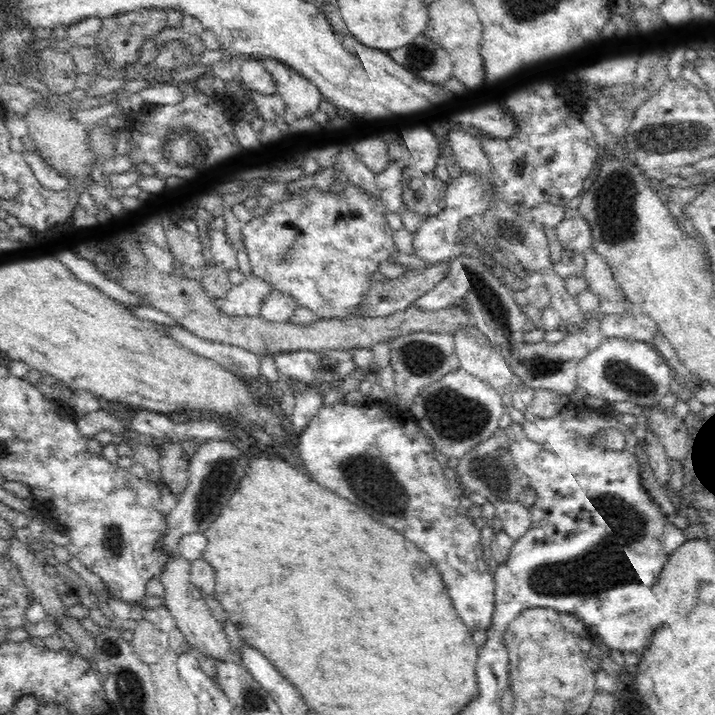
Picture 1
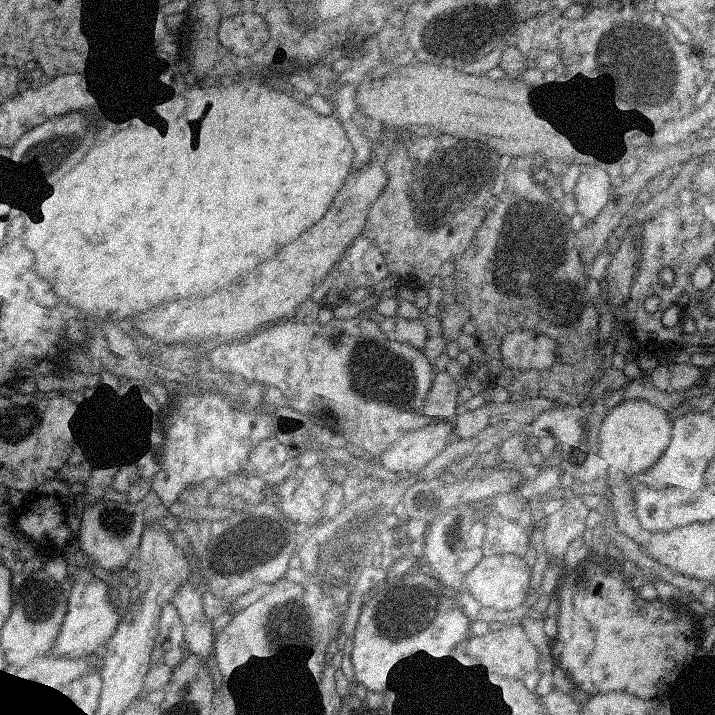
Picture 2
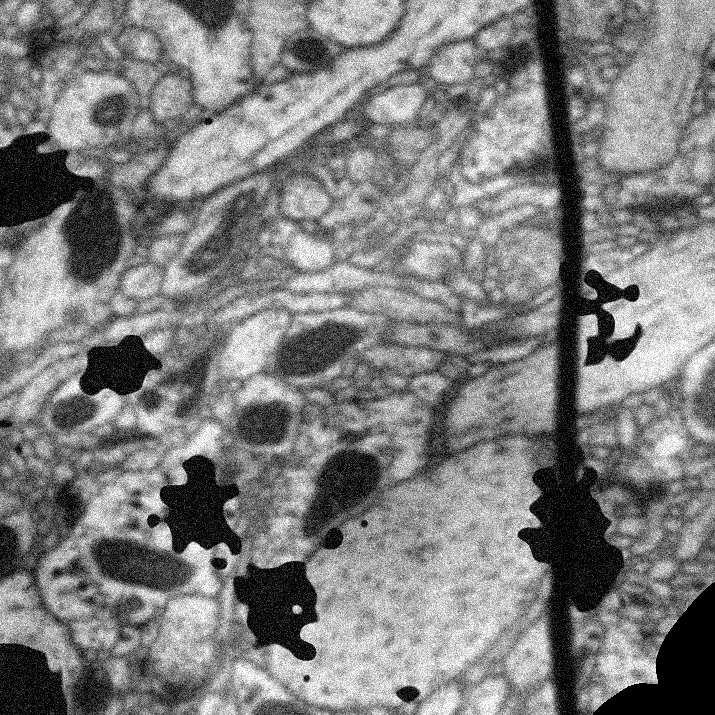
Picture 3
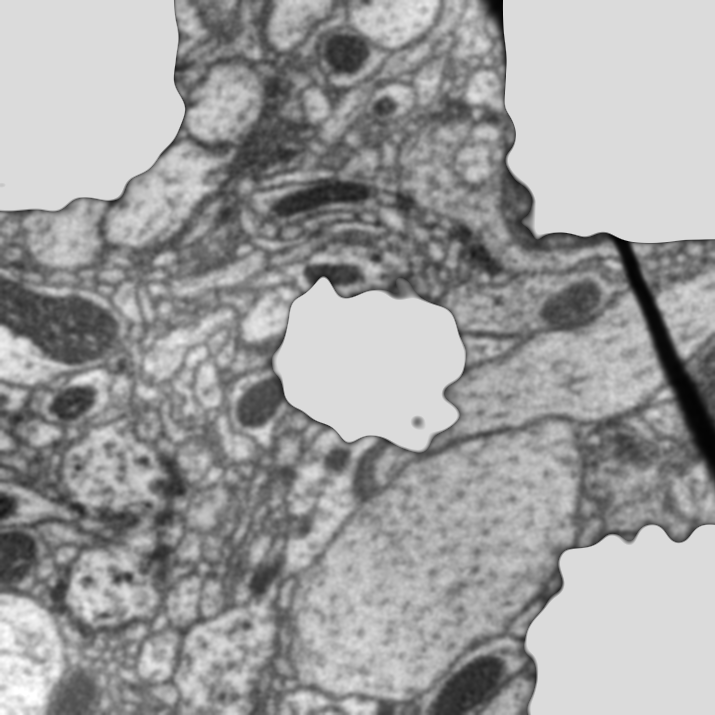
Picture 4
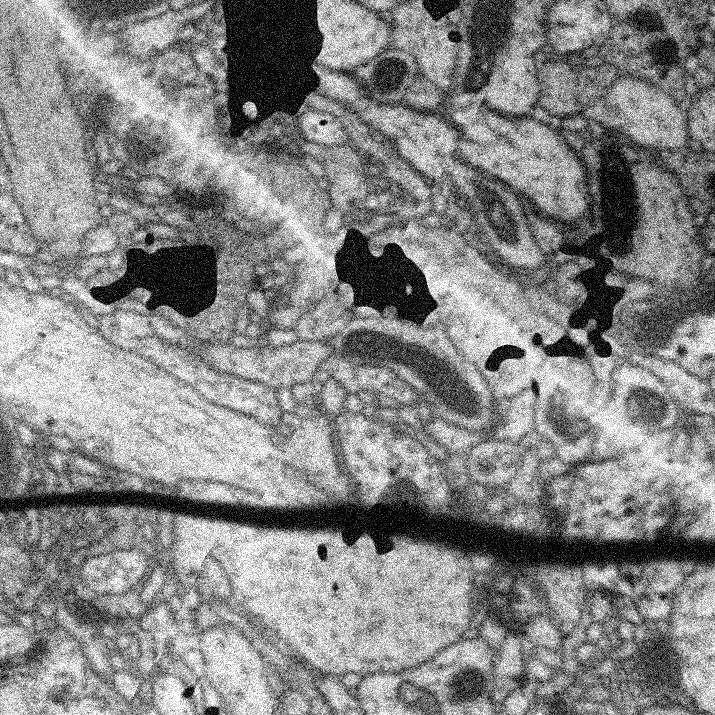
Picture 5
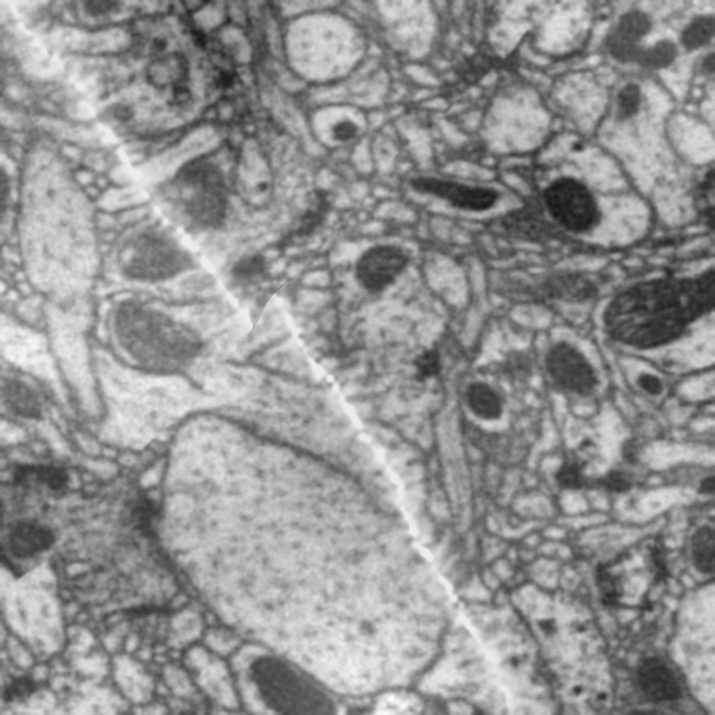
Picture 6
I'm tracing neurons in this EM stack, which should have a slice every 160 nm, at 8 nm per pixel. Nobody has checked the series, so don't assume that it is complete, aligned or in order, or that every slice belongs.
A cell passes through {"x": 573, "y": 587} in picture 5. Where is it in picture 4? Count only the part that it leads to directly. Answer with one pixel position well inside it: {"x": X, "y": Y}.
{"x": 181, "y": 600}

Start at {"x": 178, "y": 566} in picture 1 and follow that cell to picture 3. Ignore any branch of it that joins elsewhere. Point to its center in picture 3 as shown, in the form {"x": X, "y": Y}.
{"x": 541, "y": 647}

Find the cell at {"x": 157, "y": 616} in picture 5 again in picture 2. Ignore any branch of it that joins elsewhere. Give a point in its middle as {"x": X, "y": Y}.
{"x": 65, "y": 94}

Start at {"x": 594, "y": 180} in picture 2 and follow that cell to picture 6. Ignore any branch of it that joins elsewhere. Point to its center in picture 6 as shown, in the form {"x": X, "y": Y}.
{"x": 202, "y": 139}

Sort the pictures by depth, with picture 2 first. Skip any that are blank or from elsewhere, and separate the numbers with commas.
2, 6, 4, 5, 3, 1

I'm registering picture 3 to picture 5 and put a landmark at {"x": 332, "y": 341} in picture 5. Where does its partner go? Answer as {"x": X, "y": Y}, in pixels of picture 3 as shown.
{"x": 398, "y": 295}

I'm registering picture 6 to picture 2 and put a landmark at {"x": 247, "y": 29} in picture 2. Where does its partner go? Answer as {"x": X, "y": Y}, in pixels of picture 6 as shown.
{"x": 110, "y": 559}

